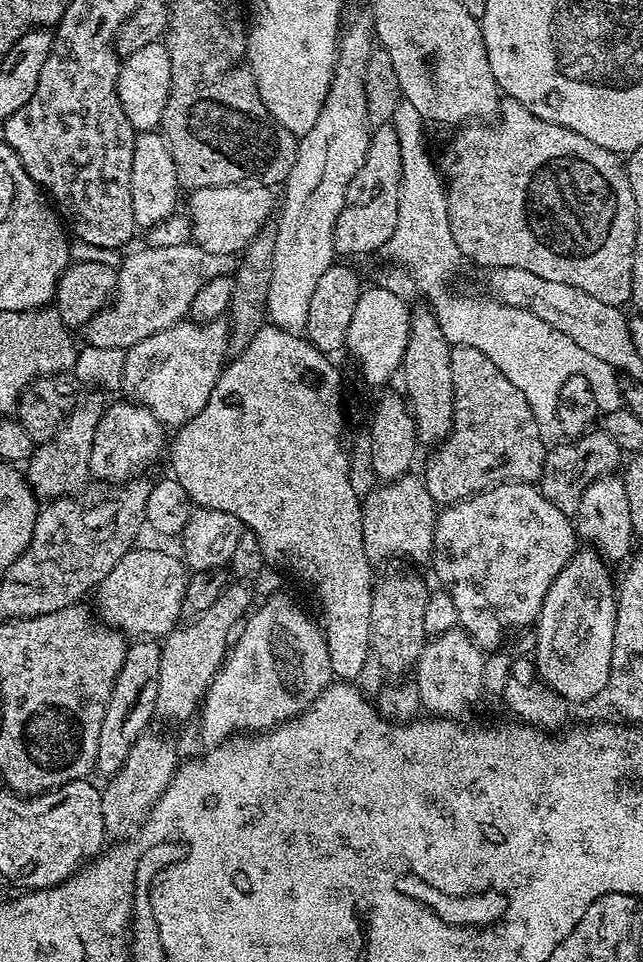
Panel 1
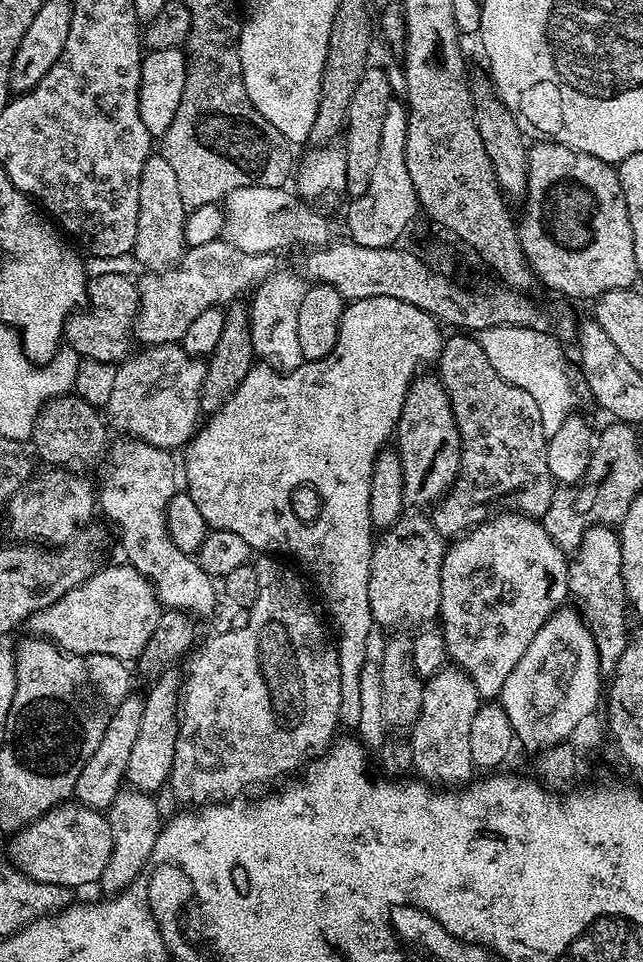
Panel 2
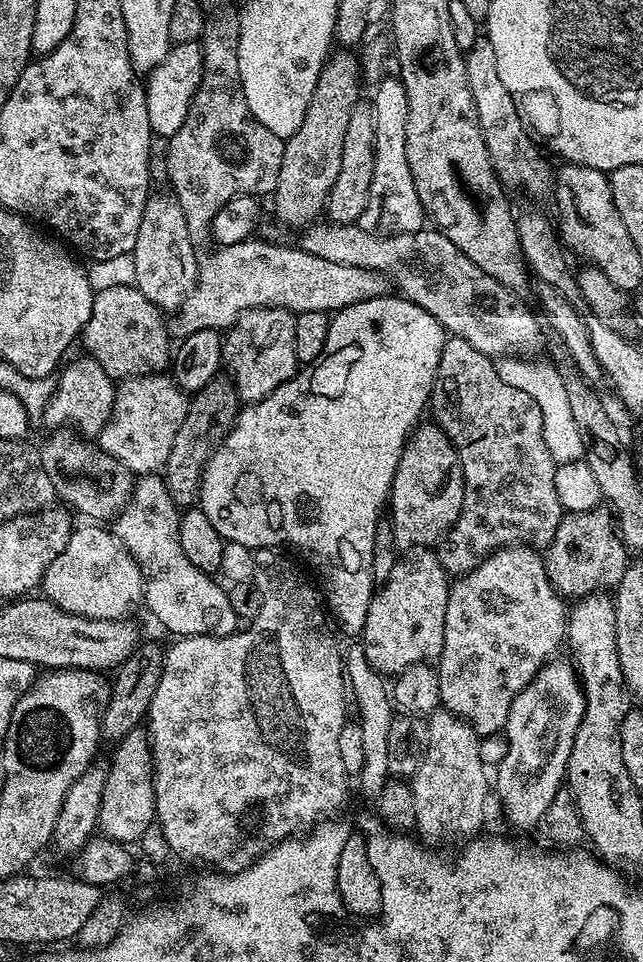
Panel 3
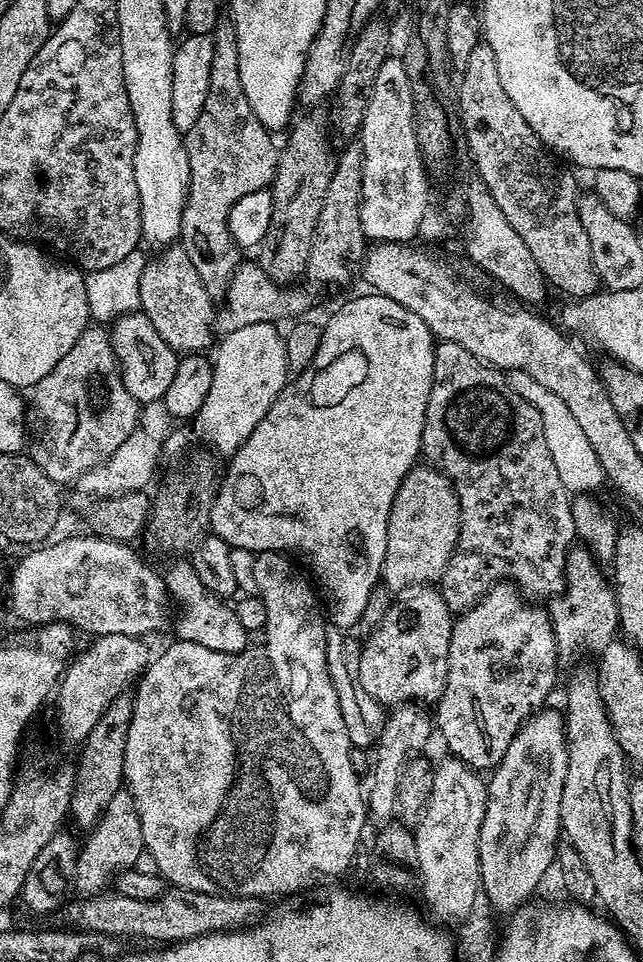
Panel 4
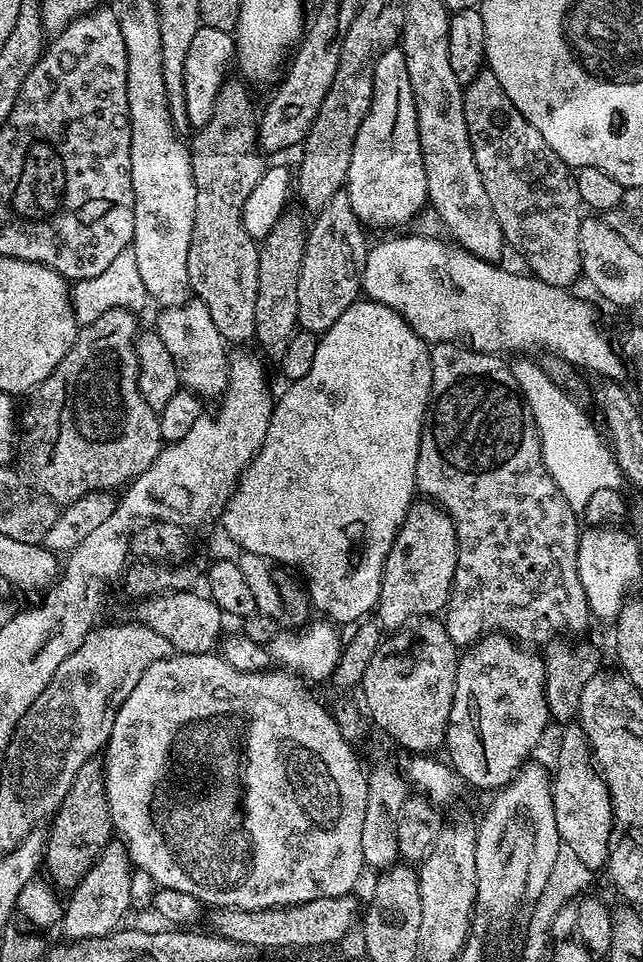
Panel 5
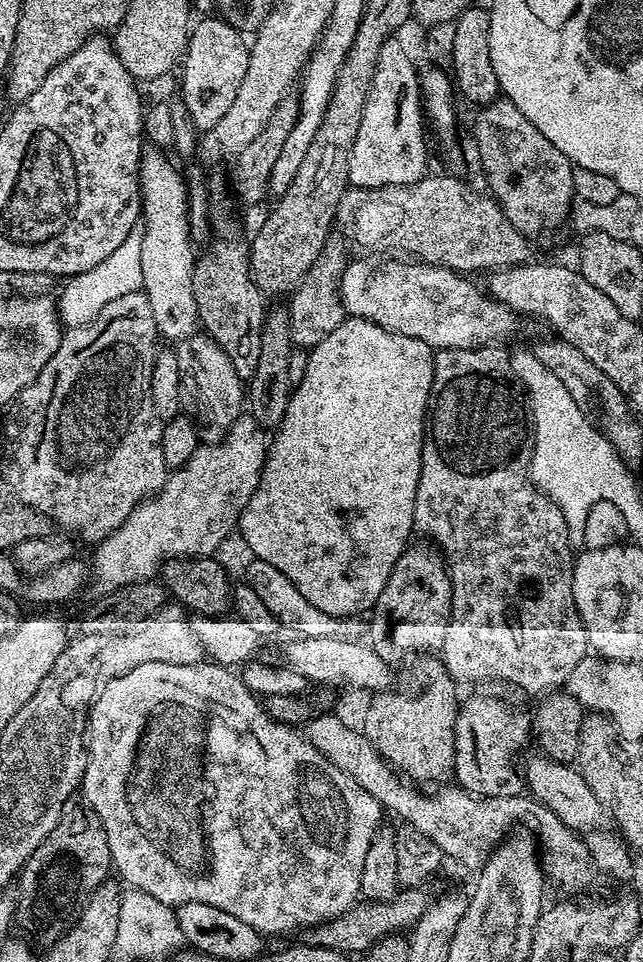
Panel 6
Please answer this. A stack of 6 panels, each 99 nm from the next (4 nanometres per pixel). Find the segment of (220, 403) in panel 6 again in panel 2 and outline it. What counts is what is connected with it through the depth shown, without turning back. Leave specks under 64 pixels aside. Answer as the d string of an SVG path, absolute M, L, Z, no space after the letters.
M163 154L149 156L142 166L142 178L138 182L138 234L131 251L141 269L159 274L180 263L180 257L186 251L185 217L182 194L178 194L178 178L174 175L170 162L166 162Z

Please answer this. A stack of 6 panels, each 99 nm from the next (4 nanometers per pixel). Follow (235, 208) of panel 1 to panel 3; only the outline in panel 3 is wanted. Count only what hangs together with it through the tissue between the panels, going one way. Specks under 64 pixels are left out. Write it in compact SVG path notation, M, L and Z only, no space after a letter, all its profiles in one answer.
M313 222L303 229L299 233L300 240L298 240L299 247L304 248L310 254L314 254L318 258L326 258L326 262L342 262L342 266L362 266L366 270L376 271L378 274L387 277L390 281L391 287L395 289L399 295L403 296L405 300L414 302L418 306L422 306L422 310L426 310L426 314L430 314L433 318L438 321L442 327L444 327L445 333L448 336L457 336L462 338L466 342L470 342L470 346L474 346L474 350L482 350L482 354L491 356L493 358L503 358L513 354L540 354L545 351L546 348L546 332L542 327L541 321L538 319L537 313L524 305L525 301L521 297L516 296L511 290L507 289L506 286L502 286L498 281L495 281L489 274L486 274L485 271L480 270L474 262L470 260L458 249L457 246L454 246L454 243L450 242L449 238L443 236L440 231L433 230L431 227L425 226L419 228L416 232L407 232L406 234L398 234L397 236L377 236L375 232L367 232L362 230L359 226L359 223L355 224L333 224L328 222Z

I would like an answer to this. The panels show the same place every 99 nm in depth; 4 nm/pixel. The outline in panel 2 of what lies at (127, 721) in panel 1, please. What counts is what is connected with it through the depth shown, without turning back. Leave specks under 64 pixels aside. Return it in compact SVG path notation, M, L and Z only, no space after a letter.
M130 694L118 706L114 718L110 718L110 726L106 726L106 734L102 734L102 742L98 742L98 750L90 754L86 766L82 766L82 774L78 774L78 782L72 788L75 803L97 810L106 810L112 805L126 784L124 774L130 762L130 750L134 750L134 741L138 738L143 709L144 696L140 694Z

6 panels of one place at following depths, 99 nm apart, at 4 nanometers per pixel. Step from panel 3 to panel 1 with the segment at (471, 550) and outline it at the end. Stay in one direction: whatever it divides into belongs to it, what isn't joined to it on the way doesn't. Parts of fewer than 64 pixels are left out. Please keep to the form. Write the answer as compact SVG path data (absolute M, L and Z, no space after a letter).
M457 344L453 347L450 354L450 375L454 377L454 418L452 419L452 430L445 440L440 441L438 446L431 449L432 457L425 462L424 472L422 471L422 479L426 490L430 490L430 498L434 498L437 506L447 506L456 504L459 500L469 499L475 496L477 492L485 492L487 488L493 488L499 484L539 481L542 474L542 466L544 465L546 443L544 444L543 438L540 437L542 425L534 418L534 414L530 410L530 402L526 402L522 390L518 390L518 386L514 386L514 382L510 382L510 378L506 378L506 374L502 374L502 370L498 370L498 366L494 366L494 362L490 362L490 358L486 358L486 354L482 354L482 350L474 350L474 346Z

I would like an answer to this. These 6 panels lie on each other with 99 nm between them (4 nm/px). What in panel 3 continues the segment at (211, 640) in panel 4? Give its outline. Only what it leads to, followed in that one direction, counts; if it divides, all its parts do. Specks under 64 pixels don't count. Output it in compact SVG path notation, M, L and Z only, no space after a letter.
M144 474L135 481L132 490L132 499L121 510L120 515L114 521L114 531L117 538L126 546L126 550L134 558L134 562L144 575L145 589L143 603L148 604L152 616L168 632L173 632L173 637L182 636L230 636L237 631L238 621L234 609L230 607L225 585L215 584L209 573L198 570L186 553L182 551L180 541L180 517L181 513L170 498L170 490L166 486L163 475Z

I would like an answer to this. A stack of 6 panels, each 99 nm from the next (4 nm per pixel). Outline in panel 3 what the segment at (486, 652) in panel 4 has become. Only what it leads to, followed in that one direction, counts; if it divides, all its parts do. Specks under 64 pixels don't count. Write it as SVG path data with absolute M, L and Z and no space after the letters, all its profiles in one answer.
M509 546L498 548L490 556L484 557L484 561L478 565L473 572L451 581L448 589L448 601L446 602L446 626L444 627L444 645L438 657L438 671L440 673L440 703L443 711L450 712L454 716L459 716L475 730L477 736L487 738L497 732L503 733L504 726L508 722L508 711L518 698L518 694L531 680L538 674L538 670L544 667L549 660L557 655L556 647L563 645L566 640L566 629L568 626L568 612L566 611L565 597L557 592L548 577L548 565L542 559L541 553L537 549L527 546Z

